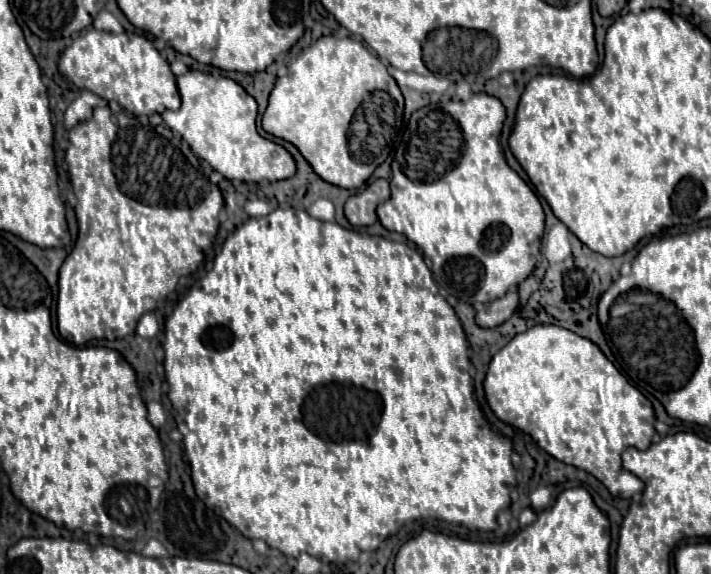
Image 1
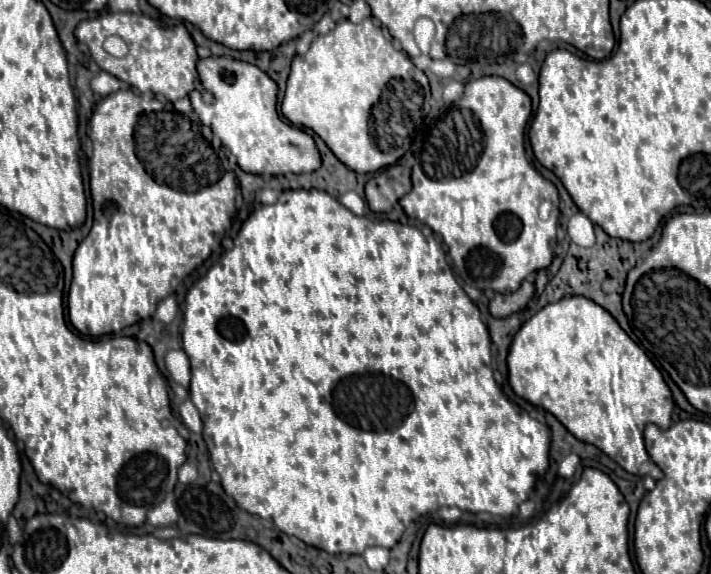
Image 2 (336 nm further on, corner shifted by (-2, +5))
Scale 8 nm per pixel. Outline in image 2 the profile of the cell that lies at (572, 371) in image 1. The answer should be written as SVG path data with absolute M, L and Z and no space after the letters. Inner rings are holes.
M563 297L561 301L549 303L517 331L507 355L507 367L513 391L529 403L553 413L577 439L599 447L633 475L663 477L645 449L643 429L647 423L655 423L661 429L671 425L675 407L673 393L647 353L619 327L609 311L601 309L601 305L587 297Z

